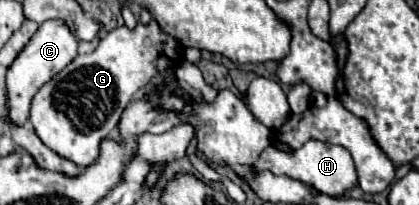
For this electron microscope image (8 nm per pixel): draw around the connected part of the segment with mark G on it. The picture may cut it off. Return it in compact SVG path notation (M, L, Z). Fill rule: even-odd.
M151 18L151 22L141 24L131 30L127 26L113 28L99 40L99 46L91 54L77 56L71 64L67 64L57 76L53 76L33 98L31 102L31 124L39 138L43 138L45 146L51 146L59 156L75 162L77 166L89 166L99 156L99 142L117 126L121 112L133 100L137 92L149 86L153 80L163 76L181 62L185 48L179 40L171 38L161 30L161 26Z

